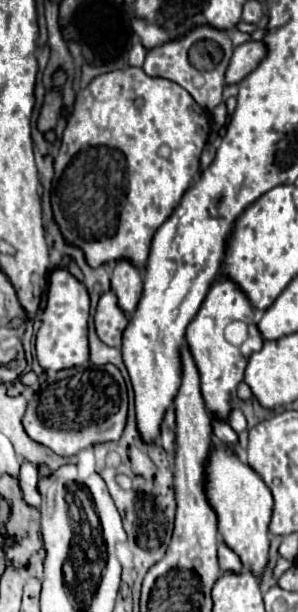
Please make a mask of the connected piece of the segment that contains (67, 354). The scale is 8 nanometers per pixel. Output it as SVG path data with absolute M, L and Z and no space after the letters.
M55 269L49 275L49 291L45 311L39 313L41 329L37 333L37 361L45 371L61 371L69 367L89 365L89 295L69 271Z

